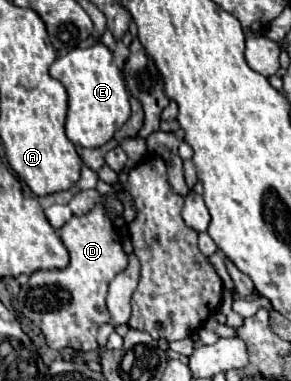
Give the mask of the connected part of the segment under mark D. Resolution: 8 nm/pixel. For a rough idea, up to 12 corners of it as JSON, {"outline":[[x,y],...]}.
{"outline":[[101,203],[59,229],[65,269],[35,271],[19,311],[51,349],[95,351],[127,255]]}

